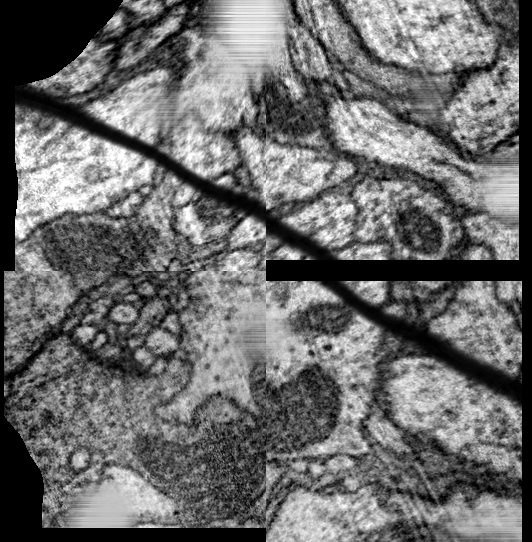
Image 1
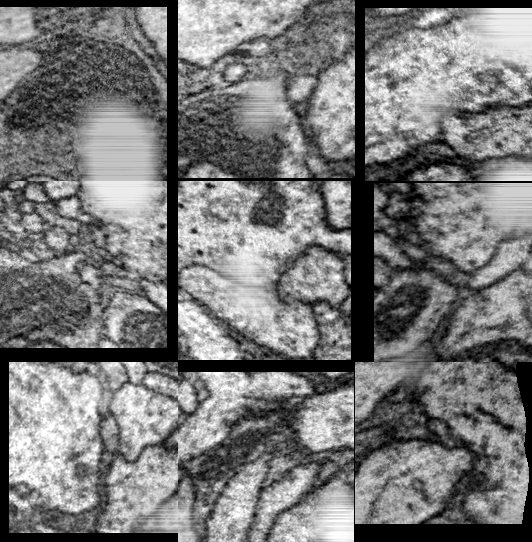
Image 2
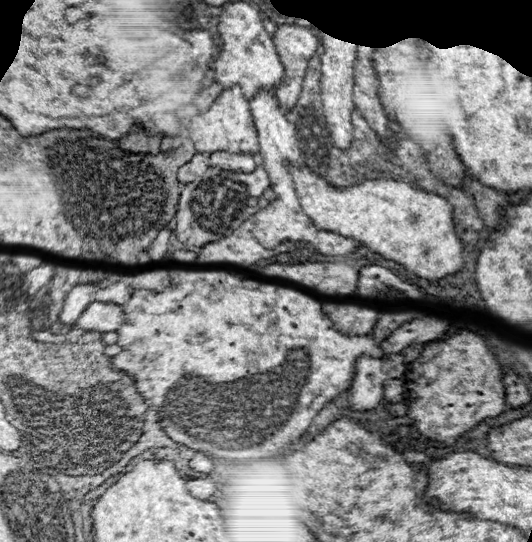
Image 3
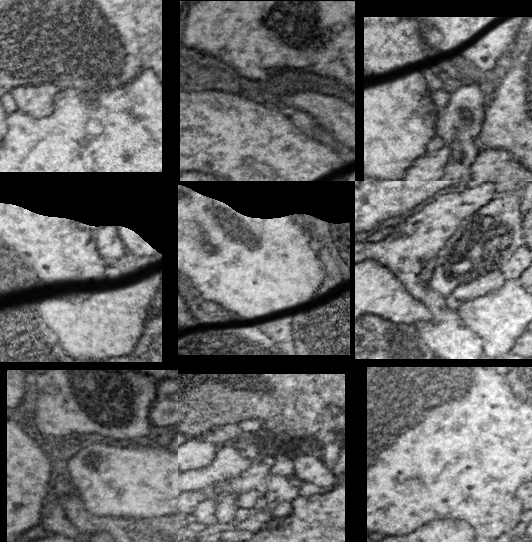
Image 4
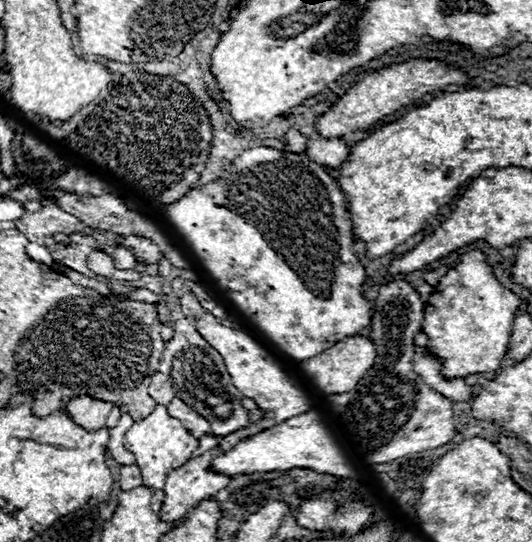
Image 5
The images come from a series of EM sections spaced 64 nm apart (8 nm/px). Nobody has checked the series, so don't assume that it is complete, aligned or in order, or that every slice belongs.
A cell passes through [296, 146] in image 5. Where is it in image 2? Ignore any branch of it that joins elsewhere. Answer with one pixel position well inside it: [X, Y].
[235, 72]

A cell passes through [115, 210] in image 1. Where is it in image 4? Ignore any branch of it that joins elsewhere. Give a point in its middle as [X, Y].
[36, 101]

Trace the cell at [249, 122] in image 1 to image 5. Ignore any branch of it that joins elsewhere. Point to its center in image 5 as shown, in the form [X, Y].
[136, 527]

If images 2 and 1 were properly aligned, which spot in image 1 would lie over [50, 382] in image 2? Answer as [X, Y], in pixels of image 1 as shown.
[108, 178]

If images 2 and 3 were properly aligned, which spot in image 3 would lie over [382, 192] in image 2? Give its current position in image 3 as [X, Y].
[378, 401]

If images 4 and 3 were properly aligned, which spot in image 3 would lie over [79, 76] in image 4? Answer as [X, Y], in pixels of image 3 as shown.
[93, 141]

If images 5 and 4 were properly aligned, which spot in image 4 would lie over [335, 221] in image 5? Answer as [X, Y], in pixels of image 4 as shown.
[531, 44]

